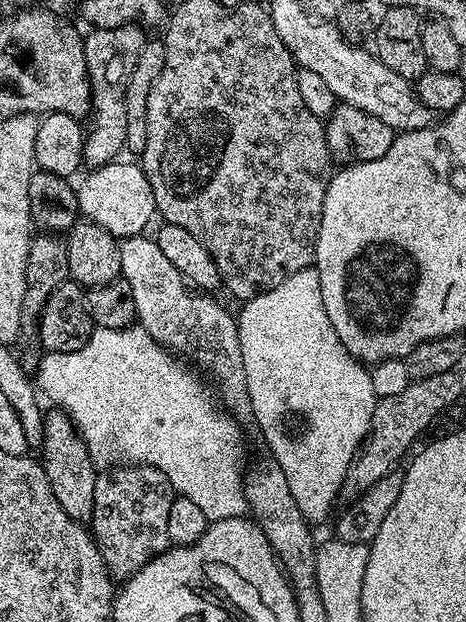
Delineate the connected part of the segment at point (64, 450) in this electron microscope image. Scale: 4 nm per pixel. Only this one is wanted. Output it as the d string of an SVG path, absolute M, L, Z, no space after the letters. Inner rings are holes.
M52 409L52 412L49 410L45 414L43 451L44 472L50 481L50 489L54 497L58 497L58 505L77 523L87 524L91 520L94 509L94 489L98 468L92 462L88 447L72 423L72 418L65 411Z

